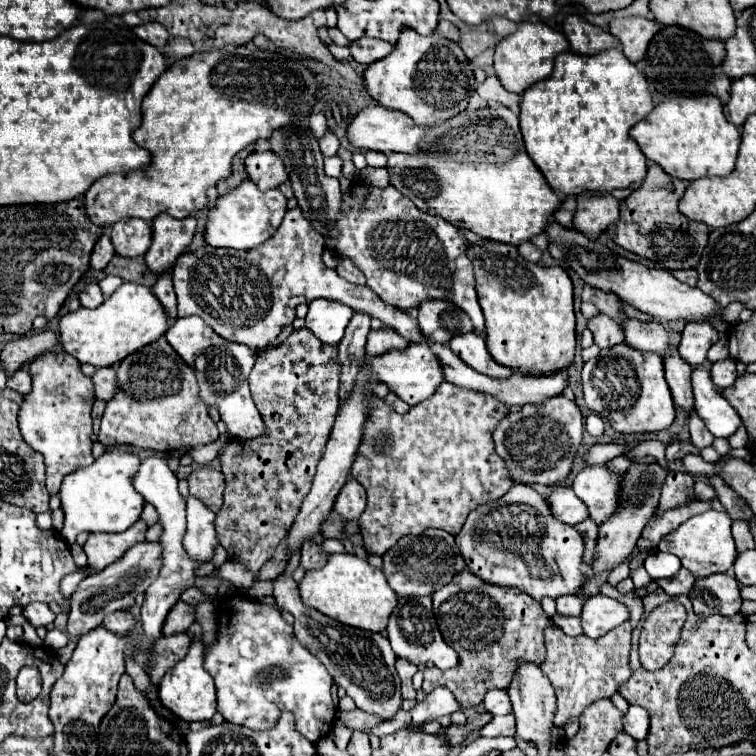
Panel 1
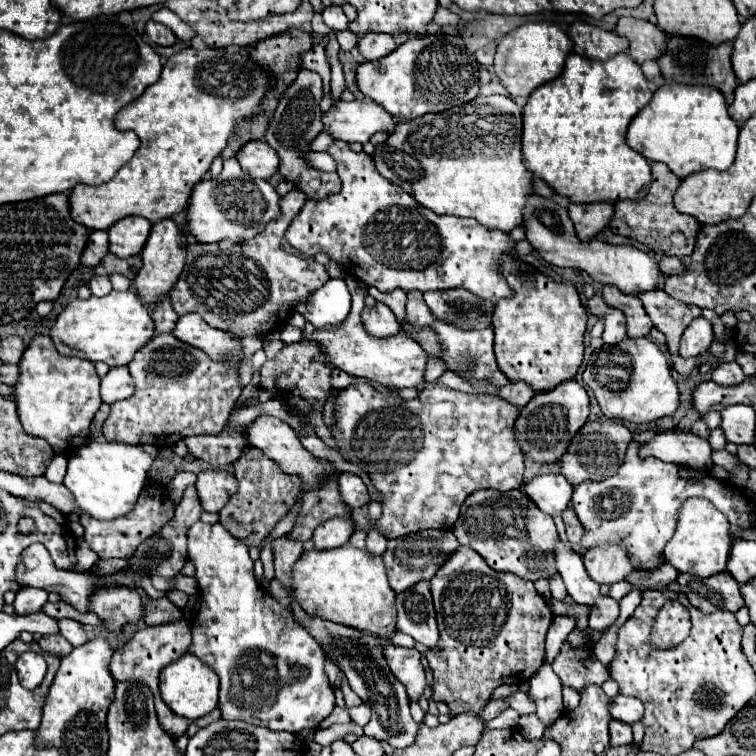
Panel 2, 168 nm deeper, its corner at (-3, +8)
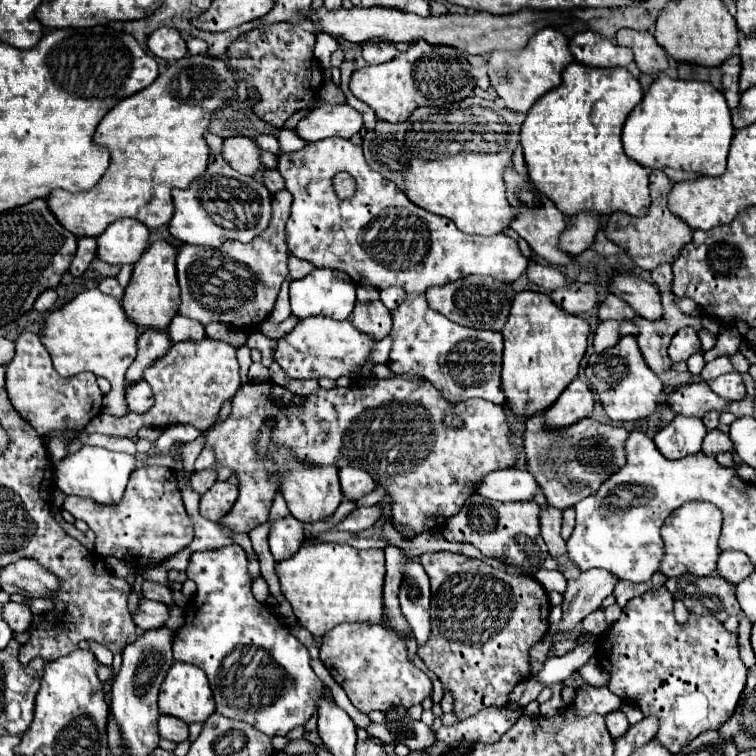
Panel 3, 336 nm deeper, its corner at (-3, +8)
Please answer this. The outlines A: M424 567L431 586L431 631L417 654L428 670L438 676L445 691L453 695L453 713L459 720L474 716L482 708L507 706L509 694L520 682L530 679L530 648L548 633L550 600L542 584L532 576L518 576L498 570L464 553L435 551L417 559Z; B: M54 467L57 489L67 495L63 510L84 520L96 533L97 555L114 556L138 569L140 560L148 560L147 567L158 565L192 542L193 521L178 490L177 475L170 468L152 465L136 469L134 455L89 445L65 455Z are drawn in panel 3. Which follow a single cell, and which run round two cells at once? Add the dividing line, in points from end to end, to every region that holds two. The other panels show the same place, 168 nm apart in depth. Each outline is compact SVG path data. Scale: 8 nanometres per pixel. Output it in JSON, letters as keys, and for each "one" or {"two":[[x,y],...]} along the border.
{"A":"one","B":{"two":[[135,468],[128,478],[123,496],[115,503],[102,504],[91,497],[67,495]]}}

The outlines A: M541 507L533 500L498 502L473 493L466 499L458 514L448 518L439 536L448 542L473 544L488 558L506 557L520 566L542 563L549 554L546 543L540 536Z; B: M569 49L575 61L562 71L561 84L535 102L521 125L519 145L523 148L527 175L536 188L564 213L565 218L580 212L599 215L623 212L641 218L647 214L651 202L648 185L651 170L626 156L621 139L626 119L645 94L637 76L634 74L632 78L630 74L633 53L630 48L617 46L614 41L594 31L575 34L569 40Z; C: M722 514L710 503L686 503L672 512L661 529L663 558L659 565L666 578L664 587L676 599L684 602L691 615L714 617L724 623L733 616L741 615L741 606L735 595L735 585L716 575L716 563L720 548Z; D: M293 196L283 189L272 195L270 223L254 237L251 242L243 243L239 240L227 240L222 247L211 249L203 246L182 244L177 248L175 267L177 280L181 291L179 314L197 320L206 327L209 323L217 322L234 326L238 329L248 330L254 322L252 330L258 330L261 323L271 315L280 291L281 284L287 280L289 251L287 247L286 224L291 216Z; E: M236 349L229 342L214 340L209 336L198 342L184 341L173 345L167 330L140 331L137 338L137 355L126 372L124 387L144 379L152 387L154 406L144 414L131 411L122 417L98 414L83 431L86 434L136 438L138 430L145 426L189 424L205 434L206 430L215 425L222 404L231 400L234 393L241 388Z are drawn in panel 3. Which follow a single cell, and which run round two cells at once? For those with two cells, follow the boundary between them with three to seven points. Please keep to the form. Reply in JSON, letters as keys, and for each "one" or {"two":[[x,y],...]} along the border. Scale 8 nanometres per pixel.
{"A":"one","B":{"two":[[575,61],[577,60],[591,67],[609,68],[616,66],[629,68]]},"C":{"two":[[715,574],[696,576],[682,573],[666,579]]},"D":"one","E":{"two":[[173,345],[162,357],[155,360],[143,372],[143,378]]}}

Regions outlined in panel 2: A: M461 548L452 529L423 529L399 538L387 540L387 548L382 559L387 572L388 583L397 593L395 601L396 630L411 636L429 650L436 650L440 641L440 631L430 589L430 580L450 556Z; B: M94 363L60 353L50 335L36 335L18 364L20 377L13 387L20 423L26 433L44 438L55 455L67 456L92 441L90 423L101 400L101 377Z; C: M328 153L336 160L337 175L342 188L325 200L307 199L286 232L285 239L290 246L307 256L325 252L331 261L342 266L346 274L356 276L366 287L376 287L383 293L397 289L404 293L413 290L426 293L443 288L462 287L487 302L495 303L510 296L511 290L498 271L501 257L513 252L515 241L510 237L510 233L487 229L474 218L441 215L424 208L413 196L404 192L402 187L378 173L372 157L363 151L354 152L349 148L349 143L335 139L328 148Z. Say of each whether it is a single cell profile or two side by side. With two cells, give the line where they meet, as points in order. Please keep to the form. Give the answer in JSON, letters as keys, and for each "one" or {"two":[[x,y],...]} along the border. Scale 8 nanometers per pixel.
{"A":{"two":[[429,581],[423,580],[413,583],[397,593]]},"B":"one","C":"one"}

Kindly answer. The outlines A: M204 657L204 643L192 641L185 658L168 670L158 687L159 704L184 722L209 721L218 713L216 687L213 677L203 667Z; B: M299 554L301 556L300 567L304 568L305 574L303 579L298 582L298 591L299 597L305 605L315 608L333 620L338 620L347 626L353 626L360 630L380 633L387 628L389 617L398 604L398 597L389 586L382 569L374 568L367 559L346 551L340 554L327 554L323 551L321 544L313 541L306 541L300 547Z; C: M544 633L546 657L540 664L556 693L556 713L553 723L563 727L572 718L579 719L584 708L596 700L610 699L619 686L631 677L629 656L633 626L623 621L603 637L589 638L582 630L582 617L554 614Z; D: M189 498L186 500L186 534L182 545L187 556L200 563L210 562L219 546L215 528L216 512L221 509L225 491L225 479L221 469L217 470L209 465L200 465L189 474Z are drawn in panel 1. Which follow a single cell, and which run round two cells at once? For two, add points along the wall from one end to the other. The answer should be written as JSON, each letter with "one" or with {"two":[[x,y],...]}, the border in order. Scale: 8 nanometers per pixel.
{"A":"one","B":{"two":[[330,554],[323,565],[305,571]]},"C":{"two":[[551,624],[556,625],[568,635],[573,636],[583,633]]},"D":{"two":[[190,495],[192,494],[215,513]]}}

